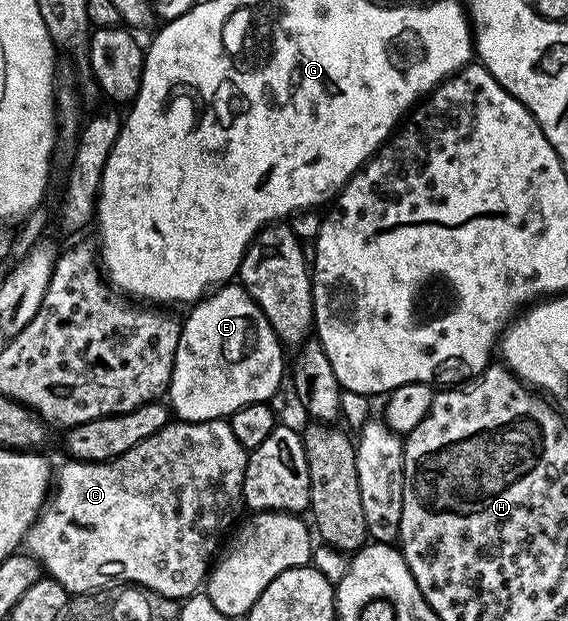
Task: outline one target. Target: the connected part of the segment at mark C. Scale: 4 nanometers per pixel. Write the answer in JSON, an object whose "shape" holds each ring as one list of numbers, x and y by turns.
{"shape":[[226,419,202,420,191,422,190,420,179,420,165,425,153,438,145,438,145,442,137,442,133,450,125,450,112,460,72,460,68,459,67,464,58,465,57,475,53,480,53,491,43,506,42,512,37,519,31,523,25,539,26,551,39,563,40,569,50,579,55,580,65,589,68,594,80,592,97,592,100,588,110,588,116,582,138,584,141,588,148,588,157,594,169,597,170,600,182,601,184,598,193,595,204,587,209,573,216,559,215,551,223,540,223,535,232,531,235,519,239,516,239,508,244,507,243,503,243,479,245,478,245,466,247,465,248,449,237,442,233,435,230,423]]}

